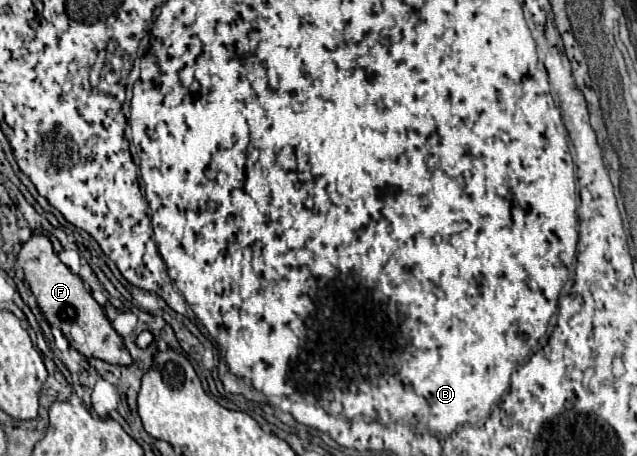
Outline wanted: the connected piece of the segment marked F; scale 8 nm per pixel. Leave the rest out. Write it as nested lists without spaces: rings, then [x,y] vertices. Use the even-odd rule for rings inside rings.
[[[34,233],[30,237],[30,241],[26,241],[22,245],[16,265],[24,269],[24,277],[30,285],[30,291],[34,293],[34,297],[38,301],[38,307],[46,315],[46,321],[50,325],[58,327],[66,335],[66,339],[70,341],[72,347],[76,347],[84,357],[94,357],[94,359],[102,359],[106,363],[124,365],[124,367],[132,365],[132,357],[126,351],[126,347],[122,343],[122,337],[114,331],[112,323],[104,315],[104,309],[96,303],[92,293],[84,287],[82,279],[78,275],[74,275],[58,259],[48,235]],[[74,325],[80,327],[80,331],[84,333],[84,343],[74,343],[74,337],[72,337],[72,327]]]

